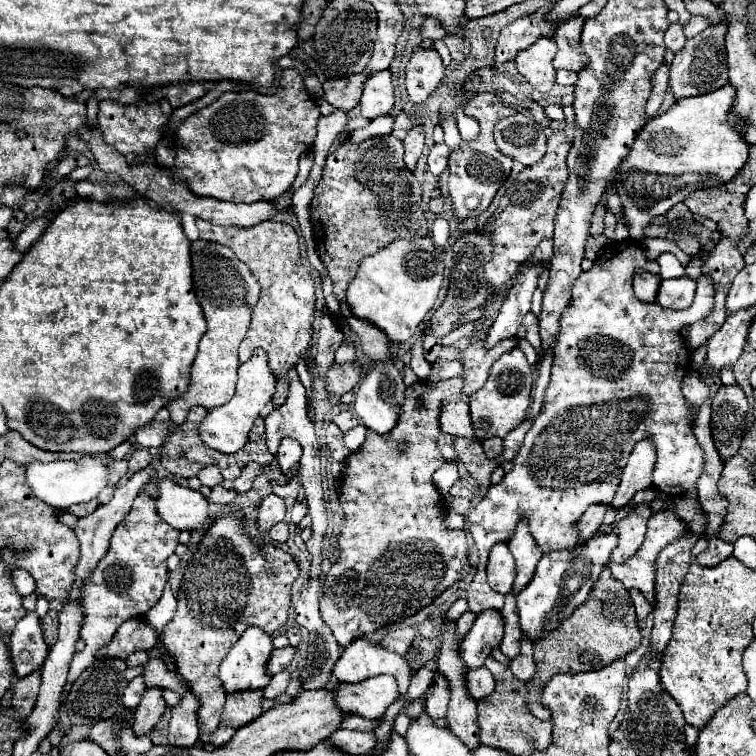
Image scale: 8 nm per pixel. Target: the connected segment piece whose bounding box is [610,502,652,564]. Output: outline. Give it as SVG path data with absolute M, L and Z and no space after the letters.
M642 502L642 504L636 504L624 520L620 520L620 524L614 530L614 534L618 536L618 546L610 554L612 562L622 564L642 546L650 514L652 514L650 502Z

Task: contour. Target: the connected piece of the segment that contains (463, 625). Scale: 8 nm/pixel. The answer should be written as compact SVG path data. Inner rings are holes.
M464 612L458 620L456 620L456 632L458 632L458 640L464 640L464 636L470 632L472 624L474 624L476 616L472 612Z

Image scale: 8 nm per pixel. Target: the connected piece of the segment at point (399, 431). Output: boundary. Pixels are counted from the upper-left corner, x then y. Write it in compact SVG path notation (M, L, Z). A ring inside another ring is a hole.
M450 378L444 382L420 380L410 384L406 388L406 404L400 408L400 420L396 428L384 436L368 430L362 448L352 452L344 462L340 504L346 512L346 524L338 538L340 556L326 576L320 598L320 616L342 648L346 648L358 636L372 634L380 628L398 624L408 616L414 616L470 572L466 558L466 532L448 530L444 526L446 504L432 484L432 474L444 464L442 452L438 448L438 416L442 402L460 390L462 378ZM400 442L406 444L404 452L396 450Z

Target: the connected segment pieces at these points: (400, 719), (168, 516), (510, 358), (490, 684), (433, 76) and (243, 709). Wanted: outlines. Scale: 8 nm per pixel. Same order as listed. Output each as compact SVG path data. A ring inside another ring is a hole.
M405 702L405 705L403 708L401 708L394 724L394 731L396 731L402 737L405 737L411 721L411 719L407 715L408 705L409 702Z
M172 478L158 480L156 512L176 530L202 528L208 520L208 510L210 504L200 492L184 488Z
M514 348L512 352L504 354L500 360L494 362L484 388L470 396L472 424L474 424L476 436L480 440L486 440L492 436L504 438L512 428L516 428L518 424L522 424L526 420L532 382L534 382L532 366L526 362L526 356L522 354L520 348Z
M484 666L472 670L466 676L466 688L474 700L482 700L482 698L490 696L494 692L494 678L492 678L490 670L486 670Z
M418 50L412 54L408 68L406 68L406 88L410 100L420 104L424 102L430 92L436 90L444 76L444 66L436 50Z
M246 690L246 692L228 694L218 728L212 734L202 732L200 740L204 744L214 744L214 746L226 744L238 728L256 720L262 714L260 700L262 700L262 690Z

